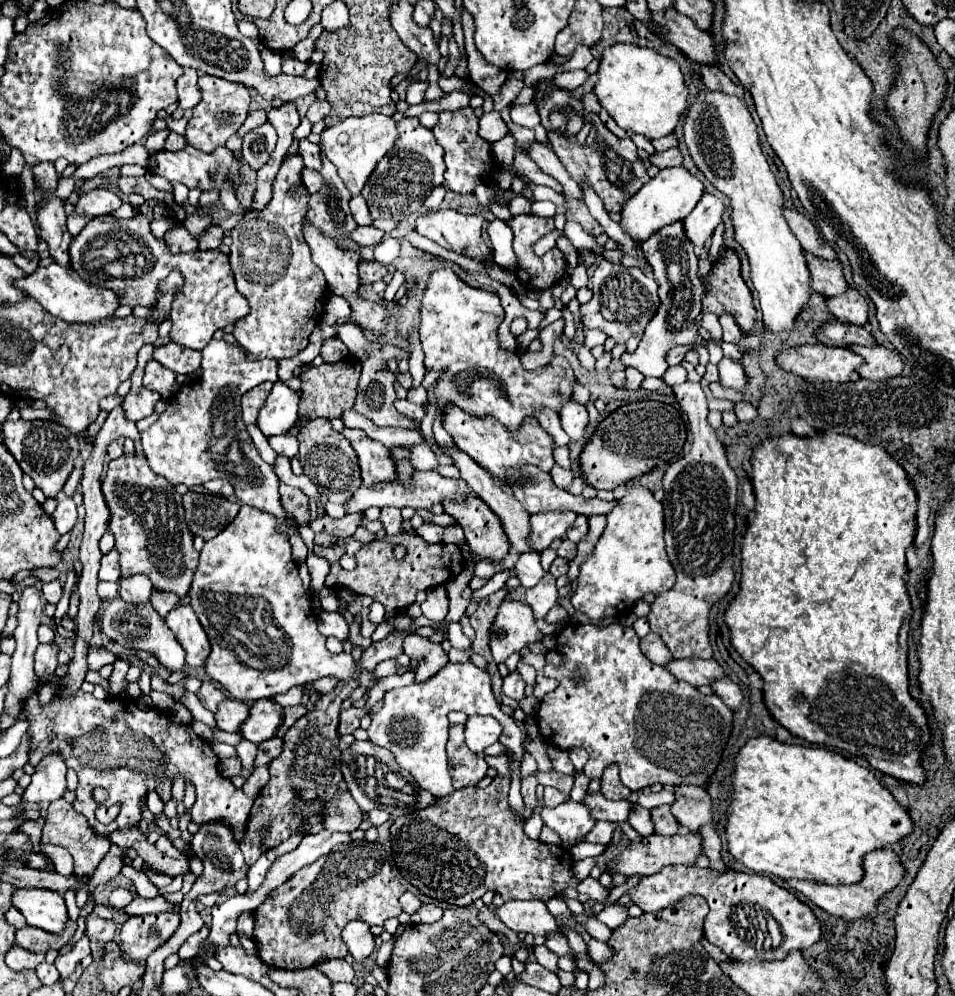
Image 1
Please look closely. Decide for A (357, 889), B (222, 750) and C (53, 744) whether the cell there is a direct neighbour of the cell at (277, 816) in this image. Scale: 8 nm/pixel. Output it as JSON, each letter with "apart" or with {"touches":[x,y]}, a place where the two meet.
{"A":"apart","B":"apart","C":{"touches":[246,823]}}

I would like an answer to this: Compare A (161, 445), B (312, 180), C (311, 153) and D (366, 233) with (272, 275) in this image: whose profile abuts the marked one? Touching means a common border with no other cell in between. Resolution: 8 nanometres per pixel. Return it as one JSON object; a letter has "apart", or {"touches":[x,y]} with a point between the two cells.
{"A":{"touches":[250,353]},"B":{"touches":[303,182]},"C":{"touches":[302,158]},"D":"apart"}

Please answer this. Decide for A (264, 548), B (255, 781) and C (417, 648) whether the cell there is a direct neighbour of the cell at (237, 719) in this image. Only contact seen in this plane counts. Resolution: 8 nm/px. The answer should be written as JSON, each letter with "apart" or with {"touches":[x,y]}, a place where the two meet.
{"A":{"touches":[239,700]},"B":"apart","C":"apart"}

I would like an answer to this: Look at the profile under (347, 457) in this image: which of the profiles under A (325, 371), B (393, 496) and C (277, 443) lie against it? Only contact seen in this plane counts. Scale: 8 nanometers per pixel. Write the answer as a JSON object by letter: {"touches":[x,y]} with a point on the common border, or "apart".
{"A":{"touches":[319,417]},"B":{"touches":[352,495]},"C":{"touches":[298,445]}}

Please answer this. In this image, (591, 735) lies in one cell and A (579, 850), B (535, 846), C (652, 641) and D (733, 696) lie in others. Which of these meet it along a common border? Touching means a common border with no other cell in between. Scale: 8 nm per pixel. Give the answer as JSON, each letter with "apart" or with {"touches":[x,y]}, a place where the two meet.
{"A":"apart","B":"apart","C":{"touches":[647,657]},"D":{"touches":[723,702]}}

